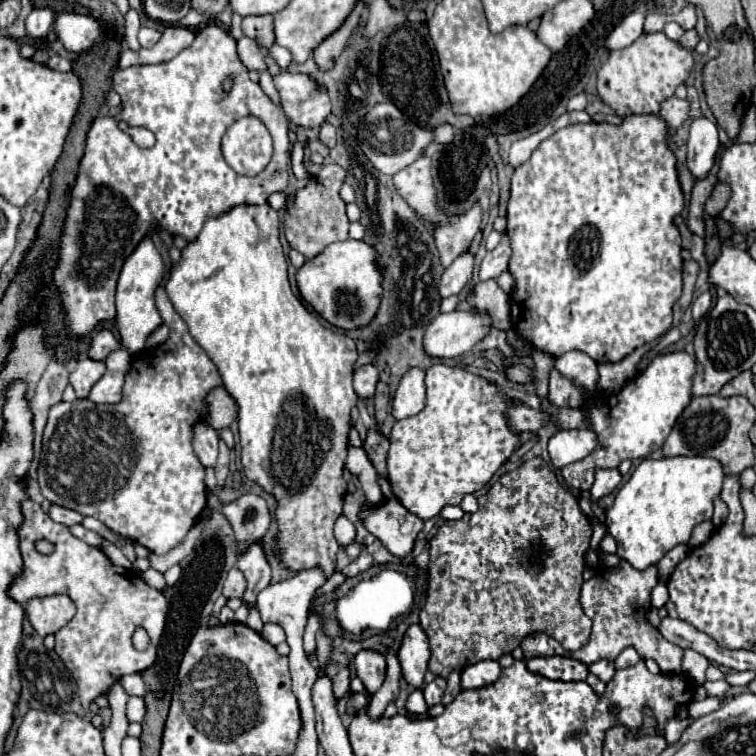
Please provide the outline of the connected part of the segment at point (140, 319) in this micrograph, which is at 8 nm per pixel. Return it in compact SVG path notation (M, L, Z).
M143 237L141 243L135 247L135 251L125 259L121 273L119 273L119 281L117 281L117 327L119 327L119 335L121 341L125 345L125 349L131 355L137 355L145 349L145 339L149 337L151 331L155 331L161 325L161 315L155 307L155 287L161 283L163 279L163 261L159 251L155 249L153 241L149 237Z

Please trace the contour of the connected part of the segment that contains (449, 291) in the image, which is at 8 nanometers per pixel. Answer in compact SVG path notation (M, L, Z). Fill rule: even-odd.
M471 251L461 253L443 273L441 277L441 285L439 285L439 293L441 297L449 297L449 295L457 295L471 279L473 275L473 265L475 265L475 255Z

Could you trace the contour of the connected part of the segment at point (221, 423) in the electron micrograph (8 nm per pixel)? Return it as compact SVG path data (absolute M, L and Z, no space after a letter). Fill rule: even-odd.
M217 387L213 389L213 393L209 393L207 405L209 405L207 423L213 429L219 429L219 431L229 429L229 425L237 421L237 403L223 387Z

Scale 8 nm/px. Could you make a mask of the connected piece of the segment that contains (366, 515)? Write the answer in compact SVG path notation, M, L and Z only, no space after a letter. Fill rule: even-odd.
M385 497L381 503L363 503L359 519L393 555L405 557L423 529L423 521L413 517L395 497Z

